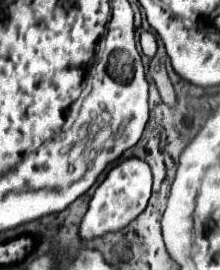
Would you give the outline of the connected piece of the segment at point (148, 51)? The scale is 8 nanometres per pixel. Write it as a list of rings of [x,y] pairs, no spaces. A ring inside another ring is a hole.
[[[141,33],[141,49],[143,49],[143,53],[149,59],[155,57],[155,53],[157,53],[157,41],[155,41],[153,33]]]

